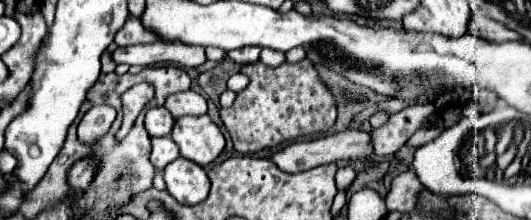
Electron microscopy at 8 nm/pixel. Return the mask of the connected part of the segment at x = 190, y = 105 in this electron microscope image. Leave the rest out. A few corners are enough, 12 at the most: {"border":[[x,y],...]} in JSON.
{"border":[[194,91],[170,95],[164,107],[174,119],[202,115],[206,99]]}

